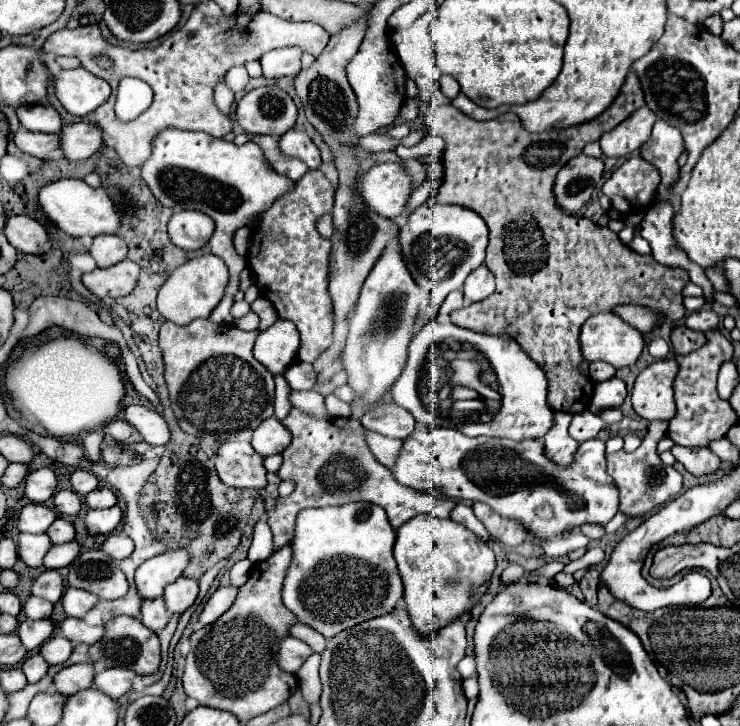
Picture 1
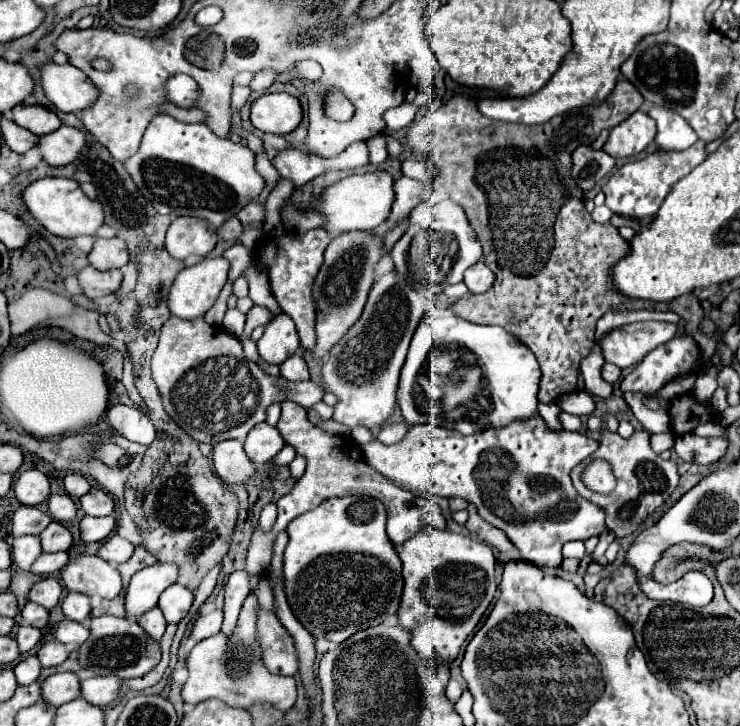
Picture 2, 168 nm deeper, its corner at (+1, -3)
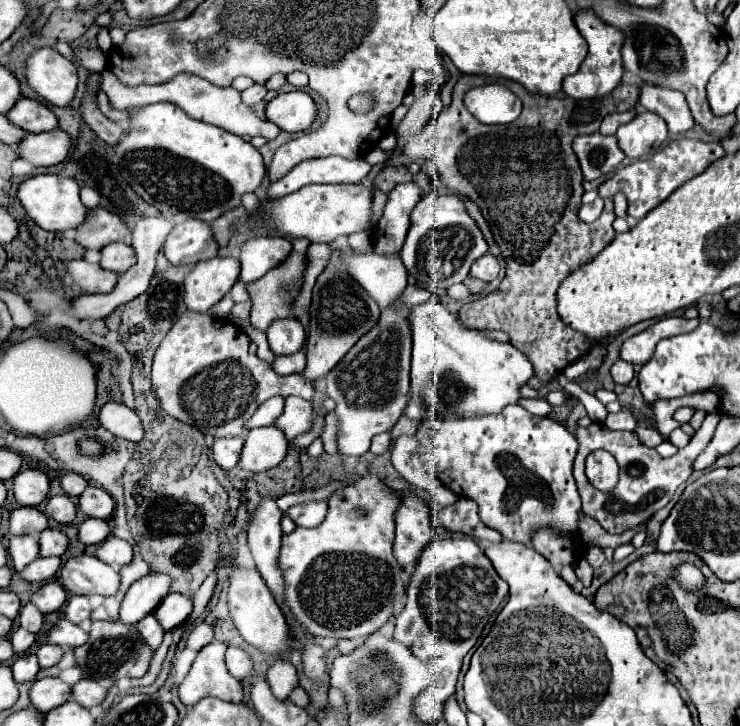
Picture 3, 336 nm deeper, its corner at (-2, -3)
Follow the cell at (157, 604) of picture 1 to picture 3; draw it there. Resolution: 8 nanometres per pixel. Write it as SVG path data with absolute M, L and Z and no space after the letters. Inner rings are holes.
M154 613L146 615L136 627L138 627L140 635L144 637L144 641L146 641L152 649L158 649L158 645L162 643L162 637L164 637L164 629L162 629L162 625L158 623L156 615L154 615Z

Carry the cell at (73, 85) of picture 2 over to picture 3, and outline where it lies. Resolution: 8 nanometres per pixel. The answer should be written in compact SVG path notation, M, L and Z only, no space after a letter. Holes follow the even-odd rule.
M38 49L26 61L28 85L48 103L68 107L76 95L78 73L76 65L54 49Z

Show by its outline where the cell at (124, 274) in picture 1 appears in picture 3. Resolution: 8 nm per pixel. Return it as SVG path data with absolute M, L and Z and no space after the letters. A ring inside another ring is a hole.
M84 259L68 263L68 275L84 293L108 293L118 281L116 273L106 271L100 265L92 265Z

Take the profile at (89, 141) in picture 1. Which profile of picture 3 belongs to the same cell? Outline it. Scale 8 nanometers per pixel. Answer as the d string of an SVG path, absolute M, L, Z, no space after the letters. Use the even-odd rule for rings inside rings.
M52 129L46 133L28 133L18 145L18 155L38 167L62 163L72 147L72 139L62 129Z

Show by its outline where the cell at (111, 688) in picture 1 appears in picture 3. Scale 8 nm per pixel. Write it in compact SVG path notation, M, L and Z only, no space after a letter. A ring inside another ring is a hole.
M82 679L72 687L72 699L86 709L100 705L106 699L106 695L108 695L108 689L94 679Z

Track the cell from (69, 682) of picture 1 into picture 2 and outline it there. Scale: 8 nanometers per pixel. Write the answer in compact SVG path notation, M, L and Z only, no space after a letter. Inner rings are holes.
M55 673L41 683L41 697L53 707L61 707L81 695L81 681L75 673Z

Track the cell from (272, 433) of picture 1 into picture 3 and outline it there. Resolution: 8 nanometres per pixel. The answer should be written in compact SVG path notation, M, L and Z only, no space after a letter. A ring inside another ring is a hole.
M258 427L250 429L242 457L240 457L240 467L260 473L266 469L276 467L288 451L288 441L284 439L284 433L278 427Z

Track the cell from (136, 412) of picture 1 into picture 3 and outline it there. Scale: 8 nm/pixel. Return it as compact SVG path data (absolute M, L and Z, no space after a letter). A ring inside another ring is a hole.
M114 401L106 403L98 419L100 419L100 425L110 433L114 433L116 437L122 437L134 443L144 439L144 427L138 413L126 407L124 403L114 403Z

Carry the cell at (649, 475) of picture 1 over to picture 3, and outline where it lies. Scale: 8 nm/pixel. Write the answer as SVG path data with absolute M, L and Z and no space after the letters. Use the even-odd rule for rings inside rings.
M708 413L702 427L690 439L690 443L668 459L662 459L656 453L656 449L646 447L636 435L636 431L612 431L604 423L592 423L590 427L580 427L576 431L576 437L580 439L580 451L574 461L574 479L582 497L582 511L588 517L596 519L608 533L624 533L628 529L636 529L638 525L646 523L658 509L662 509L674 497L674 491L692 475L692 463L700 455L700 451L710 443L718 421L720 413ZM596 449L612 453L620 465L620 481L610 495L594 489L584 475L582 463Z

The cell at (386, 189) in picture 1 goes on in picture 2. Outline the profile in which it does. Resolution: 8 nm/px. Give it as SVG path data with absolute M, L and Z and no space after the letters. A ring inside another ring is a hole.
M375 171L365 175L351 175L329 185L319 199L311 203L311 209L325 217L325 231L329 237L337 237L347 231L371 231L389 217L393 205L393 177L387 171Z

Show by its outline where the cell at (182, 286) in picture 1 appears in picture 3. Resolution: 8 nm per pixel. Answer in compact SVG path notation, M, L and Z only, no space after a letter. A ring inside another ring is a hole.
M214 257L200 261L184 279L184 303L190 311L210 311L236 283L240 261L234 257Z

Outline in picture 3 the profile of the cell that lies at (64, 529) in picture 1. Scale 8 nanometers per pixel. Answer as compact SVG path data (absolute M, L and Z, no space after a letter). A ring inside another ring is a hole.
M44 529L40 533L40 557L62 555L68 549L68 537L60 529Z

